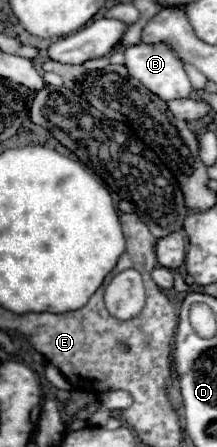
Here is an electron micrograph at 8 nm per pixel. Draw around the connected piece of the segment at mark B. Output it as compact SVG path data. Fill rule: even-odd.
M157 42L157 44L133 44L125 48L125 68L133 78L137 78L147 90L157 94L163 100L173 100L173 98L189 98L193 94L193 86L189 82L189 76L185 72L185 64L181 58L177 58L175 50L167 42Z

